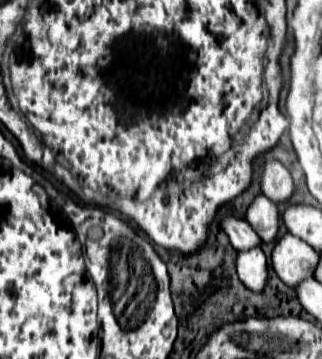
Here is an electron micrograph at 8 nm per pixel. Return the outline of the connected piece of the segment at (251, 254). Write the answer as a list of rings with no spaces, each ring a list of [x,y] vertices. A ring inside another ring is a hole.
[[[253,248],[247,252],[239,252],[237,256],[237,274],[239,280],[253,292],[263,292],[269,270],[267,270],[267,258],[261,248]]]

